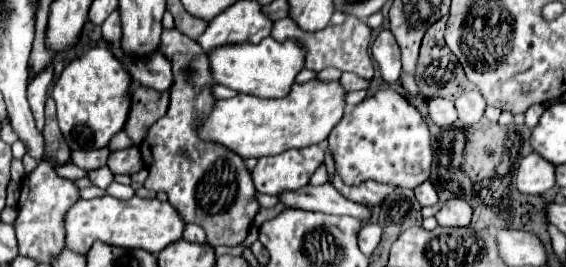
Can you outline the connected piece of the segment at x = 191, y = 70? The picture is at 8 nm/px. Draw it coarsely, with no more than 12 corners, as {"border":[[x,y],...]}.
{"border":[[178,30],[176,80],[140,144],[166,192],[210,246],[246,238],[260,206],[244,160],[196,136],[214,104],[208,56]]}

